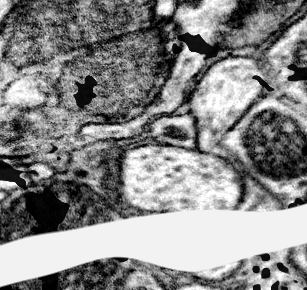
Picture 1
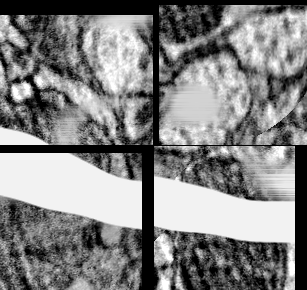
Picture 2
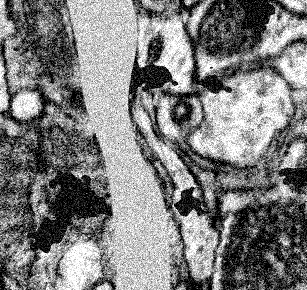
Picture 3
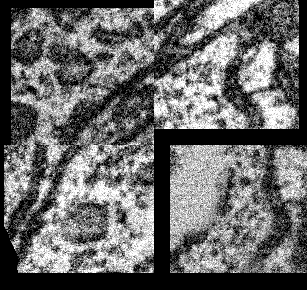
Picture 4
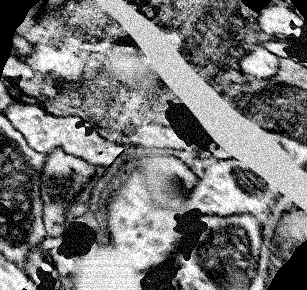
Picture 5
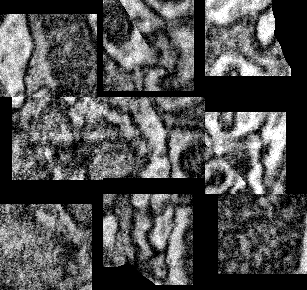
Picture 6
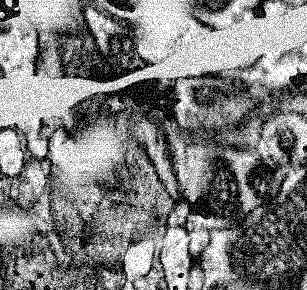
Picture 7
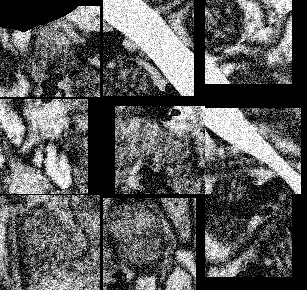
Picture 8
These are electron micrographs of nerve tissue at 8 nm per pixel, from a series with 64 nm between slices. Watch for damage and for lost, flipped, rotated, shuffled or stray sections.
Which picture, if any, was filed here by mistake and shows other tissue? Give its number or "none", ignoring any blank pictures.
4

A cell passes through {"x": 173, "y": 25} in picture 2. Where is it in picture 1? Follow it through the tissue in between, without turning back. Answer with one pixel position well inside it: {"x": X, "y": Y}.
{"x": 283, "y": 152}

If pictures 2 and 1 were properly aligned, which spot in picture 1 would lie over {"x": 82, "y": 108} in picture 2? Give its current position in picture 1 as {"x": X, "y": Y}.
{"x": 168, "y": 79}

